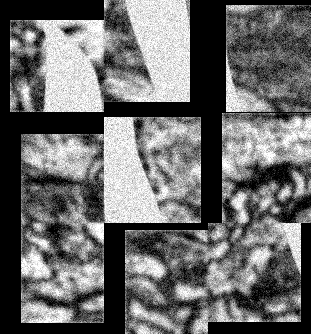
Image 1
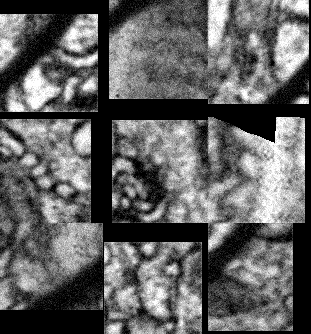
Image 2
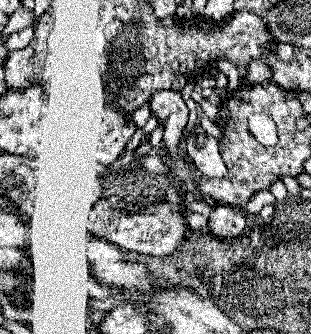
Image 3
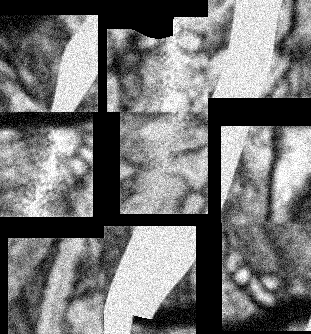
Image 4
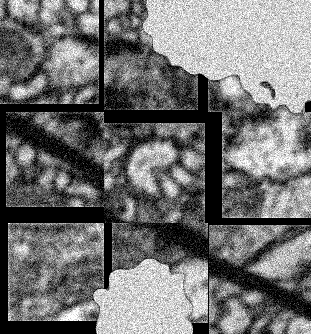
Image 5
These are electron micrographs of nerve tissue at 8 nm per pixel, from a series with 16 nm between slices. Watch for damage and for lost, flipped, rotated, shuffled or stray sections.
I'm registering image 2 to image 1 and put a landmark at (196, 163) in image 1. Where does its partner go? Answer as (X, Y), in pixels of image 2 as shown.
(156, 137)

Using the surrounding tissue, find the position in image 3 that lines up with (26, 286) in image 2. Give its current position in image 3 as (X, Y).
(141, 328)

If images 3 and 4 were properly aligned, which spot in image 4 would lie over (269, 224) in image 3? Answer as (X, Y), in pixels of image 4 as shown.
(278, 276)

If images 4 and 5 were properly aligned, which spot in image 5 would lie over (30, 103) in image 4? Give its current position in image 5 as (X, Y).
(245, 167)

